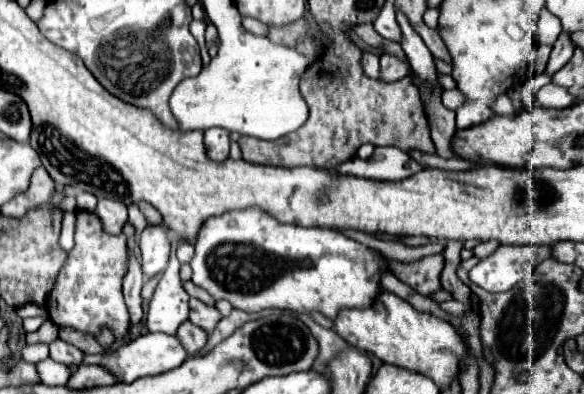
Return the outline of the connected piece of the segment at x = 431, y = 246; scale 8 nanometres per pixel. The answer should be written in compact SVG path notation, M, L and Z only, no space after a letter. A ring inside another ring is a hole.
M341 230L346 236L353 238L354 240L373 248L381 252L381 254L387 258L395 259L400 262L413 262L424 256L442 253L444 245L441 243L429 243L424 246L408 247L400 242L392 240L380 240L375 236L359 232L357 230Z

